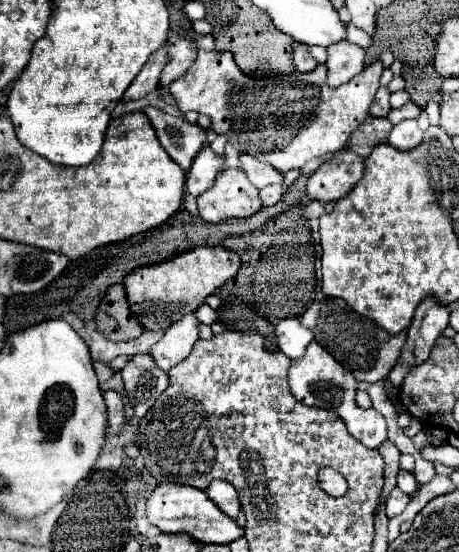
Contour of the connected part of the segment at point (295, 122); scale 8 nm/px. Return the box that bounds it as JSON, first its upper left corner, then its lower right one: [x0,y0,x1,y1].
[169,34,383,172]

